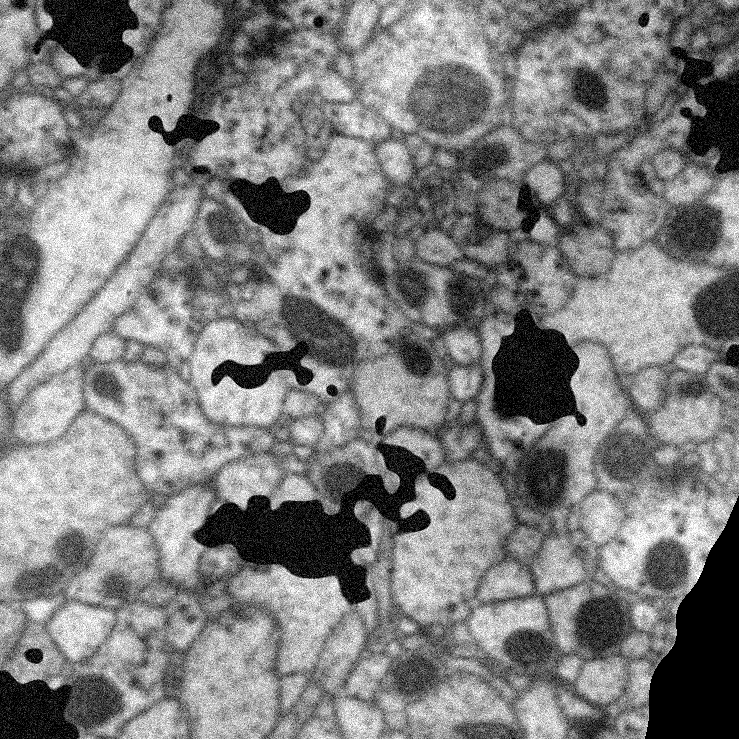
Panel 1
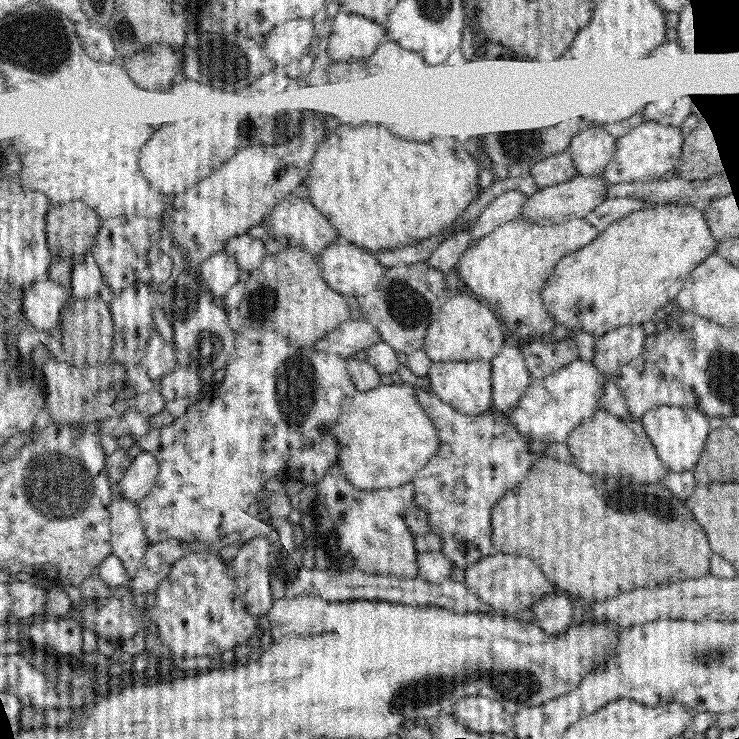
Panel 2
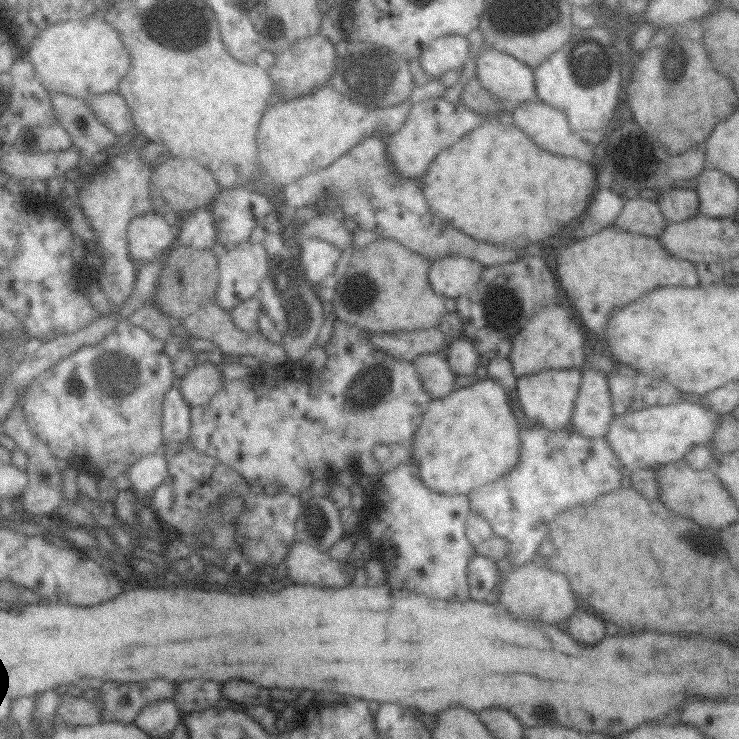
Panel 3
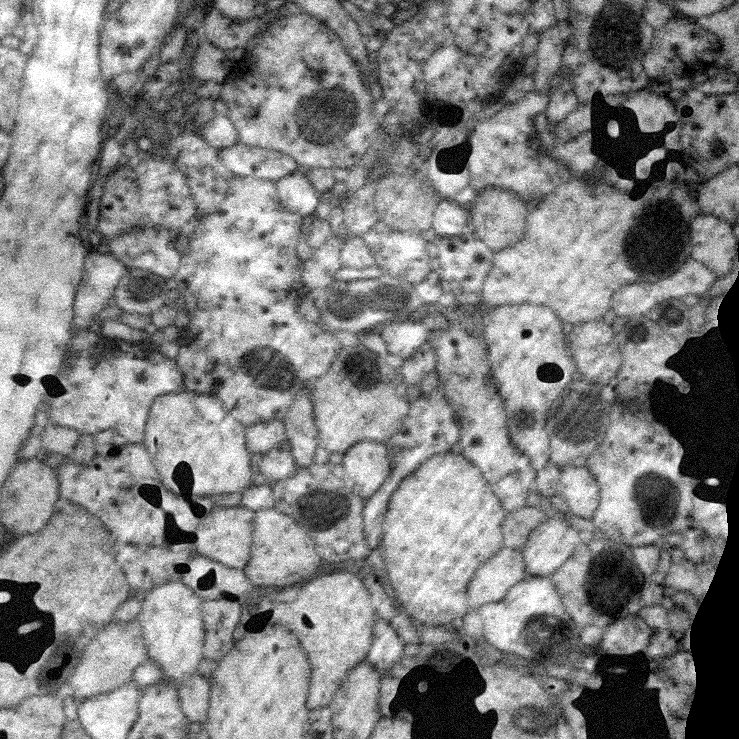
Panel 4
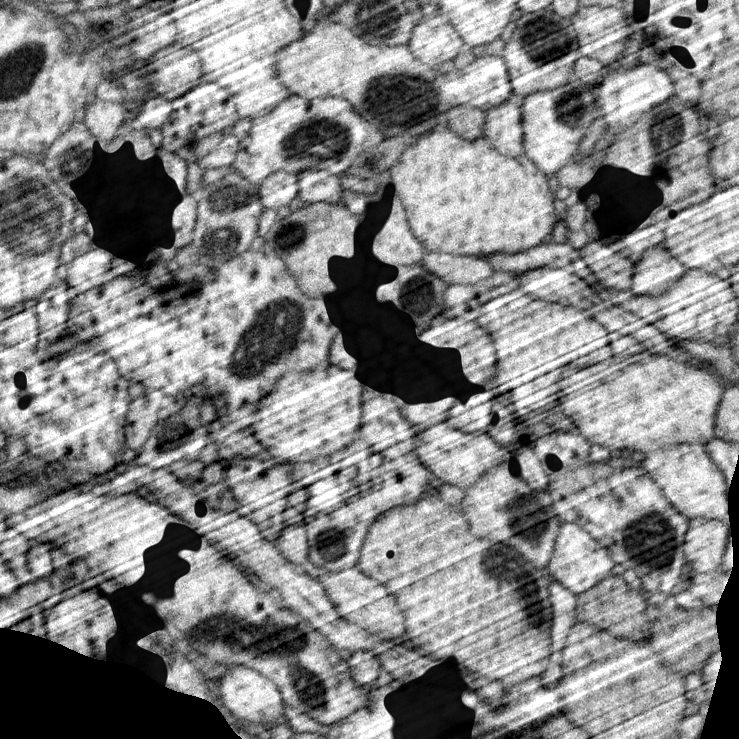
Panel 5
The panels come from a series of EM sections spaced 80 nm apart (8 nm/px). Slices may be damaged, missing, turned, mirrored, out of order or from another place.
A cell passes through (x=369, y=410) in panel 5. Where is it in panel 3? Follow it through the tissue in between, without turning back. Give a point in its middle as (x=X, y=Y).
(x=558, y=470)

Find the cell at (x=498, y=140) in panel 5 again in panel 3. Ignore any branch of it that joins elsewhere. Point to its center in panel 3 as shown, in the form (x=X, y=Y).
(x=548, y=127)

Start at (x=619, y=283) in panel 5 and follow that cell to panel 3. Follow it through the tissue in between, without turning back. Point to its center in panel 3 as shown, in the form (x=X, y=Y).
(x=678, y=204)

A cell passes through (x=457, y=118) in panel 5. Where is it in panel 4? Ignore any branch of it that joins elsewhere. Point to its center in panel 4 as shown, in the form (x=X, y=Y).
(x=517, y=528)

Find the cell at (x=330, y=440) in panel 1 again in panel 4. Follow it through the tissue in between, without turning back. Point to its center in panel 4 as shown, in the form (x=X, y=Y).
(x=300, y=430)

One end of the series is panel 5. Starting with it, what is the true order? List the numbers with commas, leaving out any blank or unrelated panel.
5, 1, 2, 4, 3

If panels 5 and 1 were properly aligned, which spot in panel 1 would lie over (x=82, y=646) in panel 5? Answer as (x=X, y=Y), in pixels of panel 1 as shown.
(x=16, y=127)

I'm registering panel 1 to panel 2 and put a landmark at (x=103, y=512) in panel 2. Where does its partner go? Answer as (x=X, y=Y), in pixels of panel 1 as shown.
(x=397, y=121)

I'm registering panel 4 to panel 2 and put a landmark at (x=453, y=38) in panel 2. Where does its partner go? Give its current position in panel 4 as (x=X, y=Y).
(x=495, y=632)

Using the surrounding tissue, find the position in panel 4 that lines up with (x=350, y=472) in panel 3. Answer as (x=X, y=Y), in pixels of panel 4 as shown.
(x=189, y=330)

